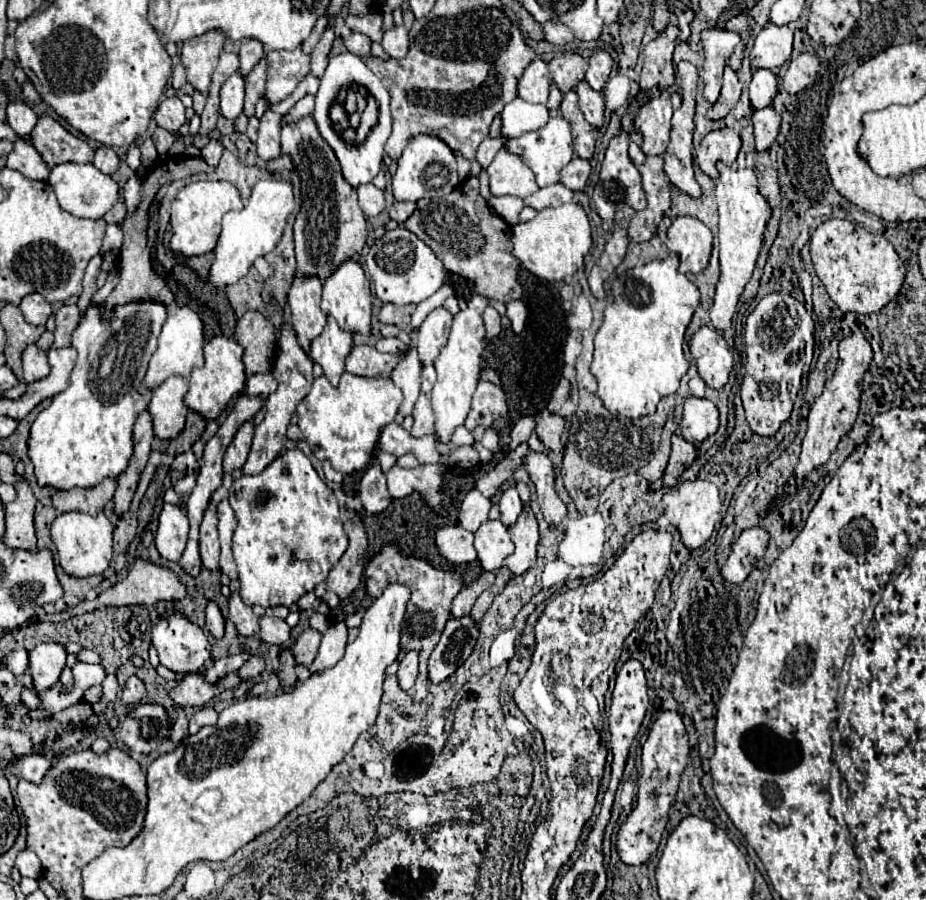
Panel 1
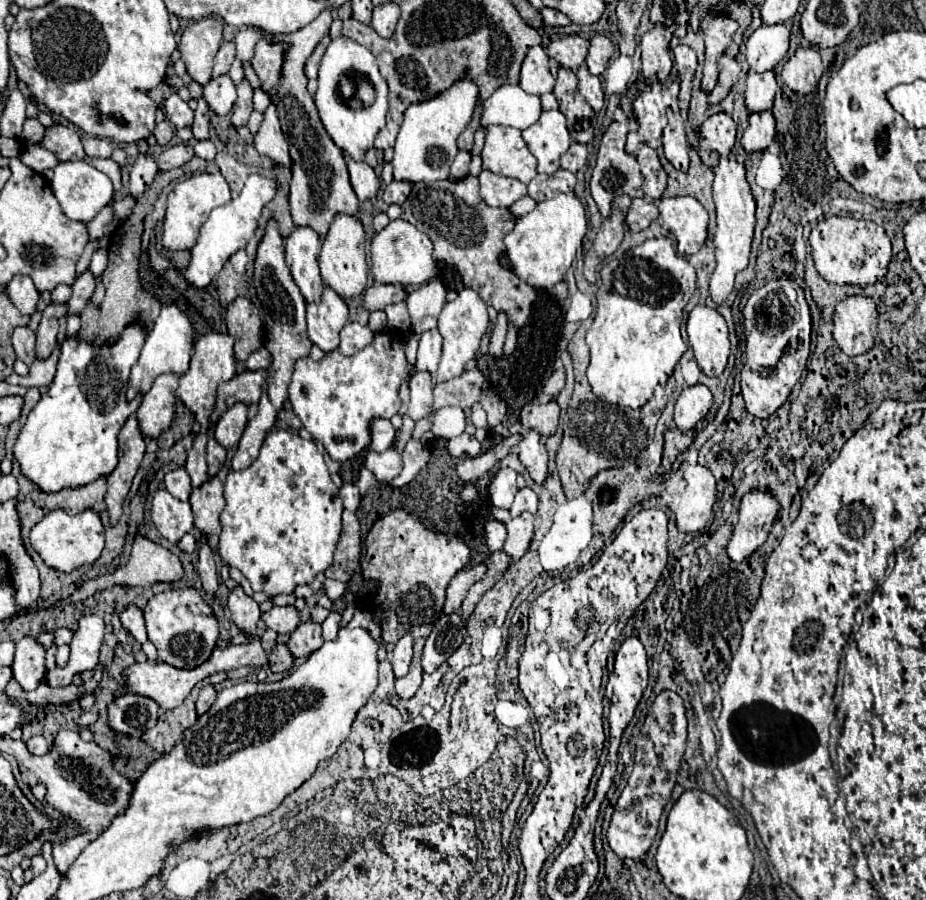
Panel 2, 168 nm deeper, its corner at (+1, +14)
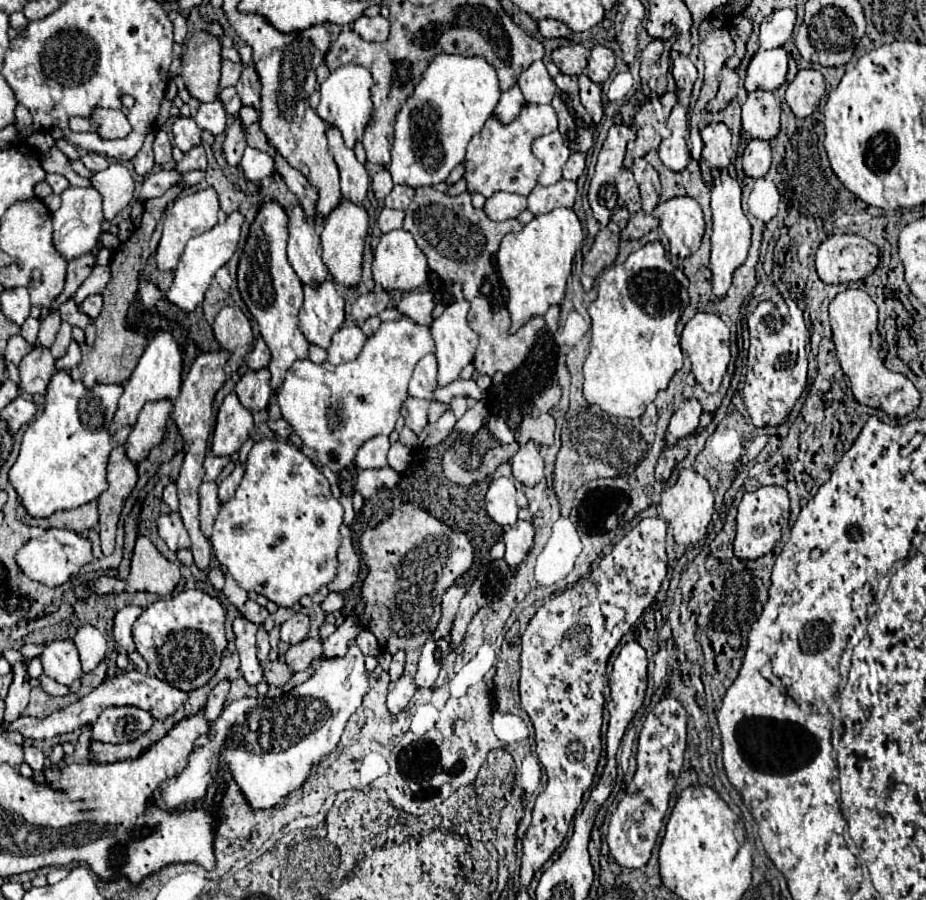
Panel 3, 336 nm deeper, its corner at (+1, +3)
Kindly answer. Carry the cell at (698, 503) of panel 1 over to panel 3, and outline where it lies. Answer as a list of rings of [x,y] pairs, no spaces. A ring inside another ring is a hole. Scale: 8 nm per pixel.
[[[682,469],[676,485],[662,491],[660,513],[670,523],[676,543],[688,545],[688,543],[700,541],[706,535],[706,527],[714,513],[714,495],[710,491],[708,481],[702,475],[698,475],[694,469]]]

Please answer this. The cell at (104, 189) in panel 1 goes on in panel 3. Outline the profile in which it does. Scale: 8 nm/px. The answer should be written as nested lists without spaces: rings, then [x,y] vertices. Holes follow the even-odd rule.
[[[90,185],[90,187],[68,187],[60,193],[62,205],[56,213],[52,213],[54,221],[54,247],[70,261],[78,255],[84,255],[86,251],[92,251],[98,243],[100,235],[100,223],[104,219],[102,211],[102,195]]]

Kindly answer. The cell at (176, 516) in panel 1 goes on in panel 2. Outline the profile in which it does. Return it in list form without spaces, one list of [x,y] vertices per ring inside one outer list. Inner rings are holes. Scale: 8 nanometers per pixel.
[[[158,490],[154,494],[152,522],[158,528],[158,532],[172,544],[178,544],[178,540],[184,534],[194,532],[190,502],[182,502],[166,490]]]

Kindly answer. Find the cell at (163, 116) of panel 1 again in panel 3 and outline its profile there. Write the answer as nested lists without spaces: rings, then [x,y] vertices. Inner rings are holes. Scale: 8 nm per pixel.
[[[176,117],[174,125],[172,125],[172,135],[174,135],[174,143],[176,147],[180,147],[184,153],[200,143],[200,135],[202,129],[196,125],[196,121],[192,117]]]

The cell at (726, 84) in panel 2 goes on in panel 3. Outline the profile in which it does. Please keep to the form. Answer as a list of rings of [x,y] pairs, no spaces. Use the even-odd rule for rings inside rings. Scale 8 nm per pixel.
[[[724,66],[722,68],[722,75],[720,75],[720,91],[718,95],[712,99],[707,105],[707,111],[710,113],[716,113],[716,111],[722,111],[734,97],[736,97],[738,91],[738,74],[732,69]]]

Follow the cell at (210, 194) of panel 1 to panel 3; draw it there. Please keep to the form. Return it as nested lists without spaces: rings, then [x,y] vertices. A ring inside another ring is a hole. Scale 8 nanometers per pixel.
[[[212,187],[184,195],[184,197],[178,197],[164,213],[164,231],[162,231],[162,239],[158,243],[158,251],[156,251],[158,269],[162,269],[162,271],[176,269],[188,239],[194,235],[202,235],[202,233],[210,231],[218,223],[218,211],[220,211],[218,193]]]

